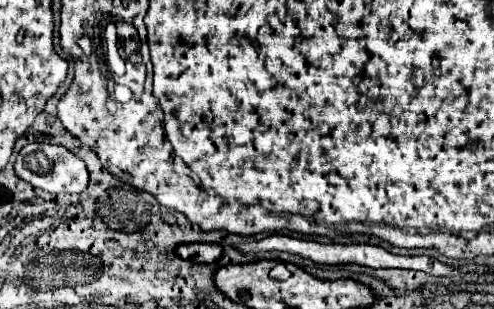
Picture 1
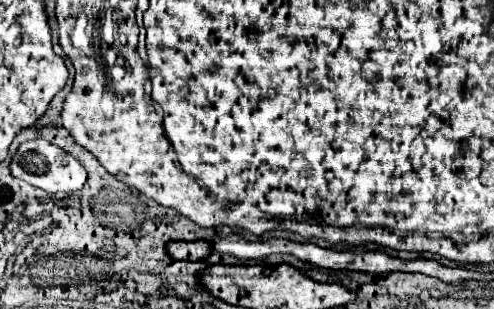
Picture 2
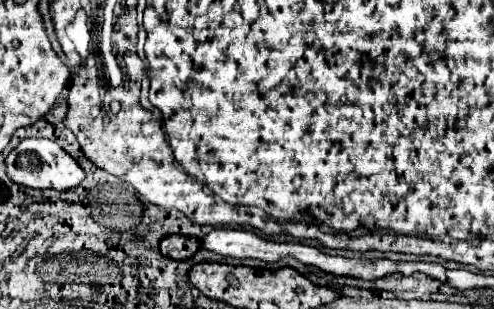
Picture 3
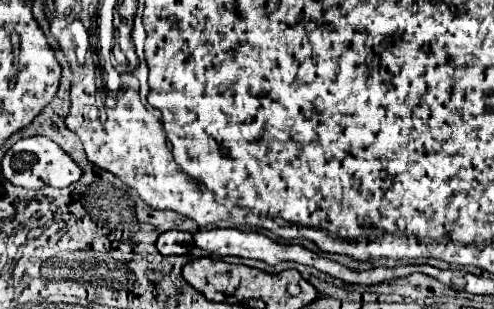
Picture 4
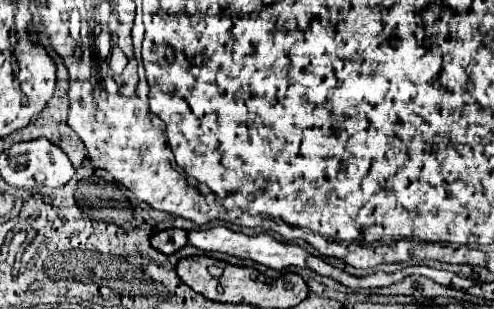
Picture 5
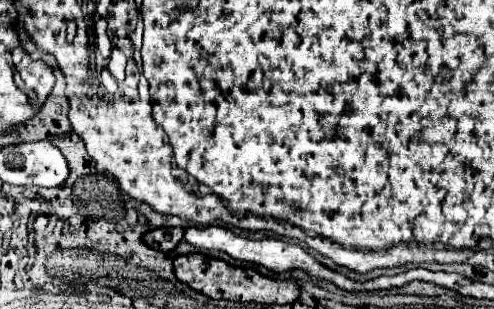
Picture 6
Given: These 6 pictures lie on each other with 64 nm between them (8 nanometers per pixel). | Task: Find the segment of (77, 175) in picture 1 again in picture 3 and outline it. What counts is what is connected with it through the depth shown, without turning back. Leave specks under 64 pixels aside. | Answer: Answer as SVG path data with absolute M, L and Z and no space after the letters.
M26 138L6 156L6 174L12 182L28 188L70 190L84 180L84 170L78 162L48 138Z

